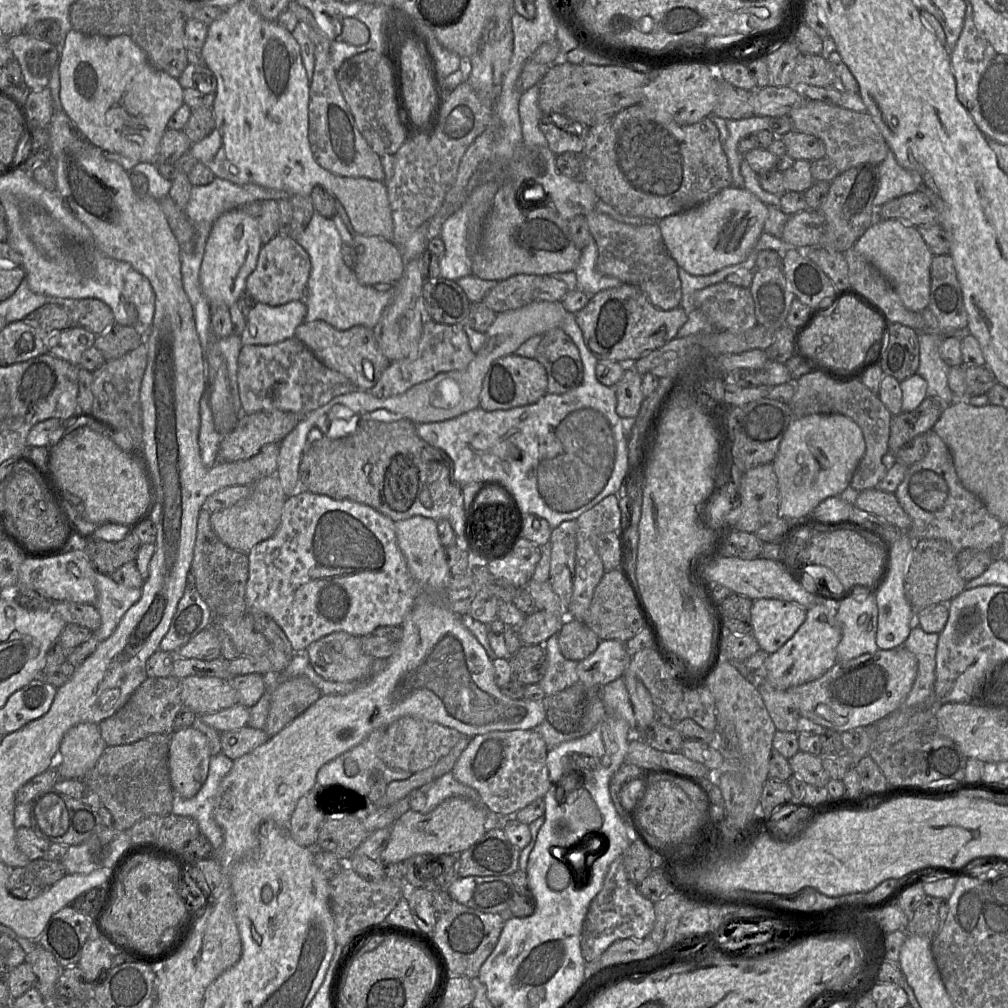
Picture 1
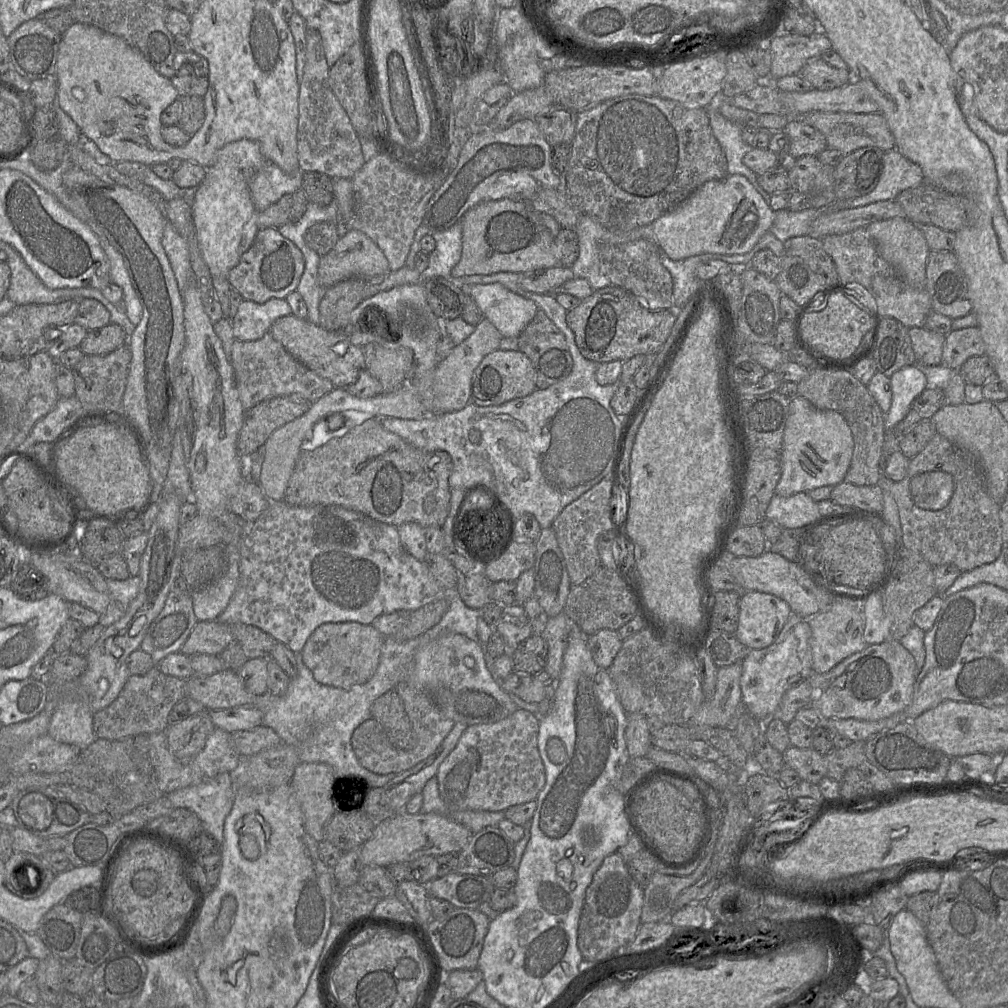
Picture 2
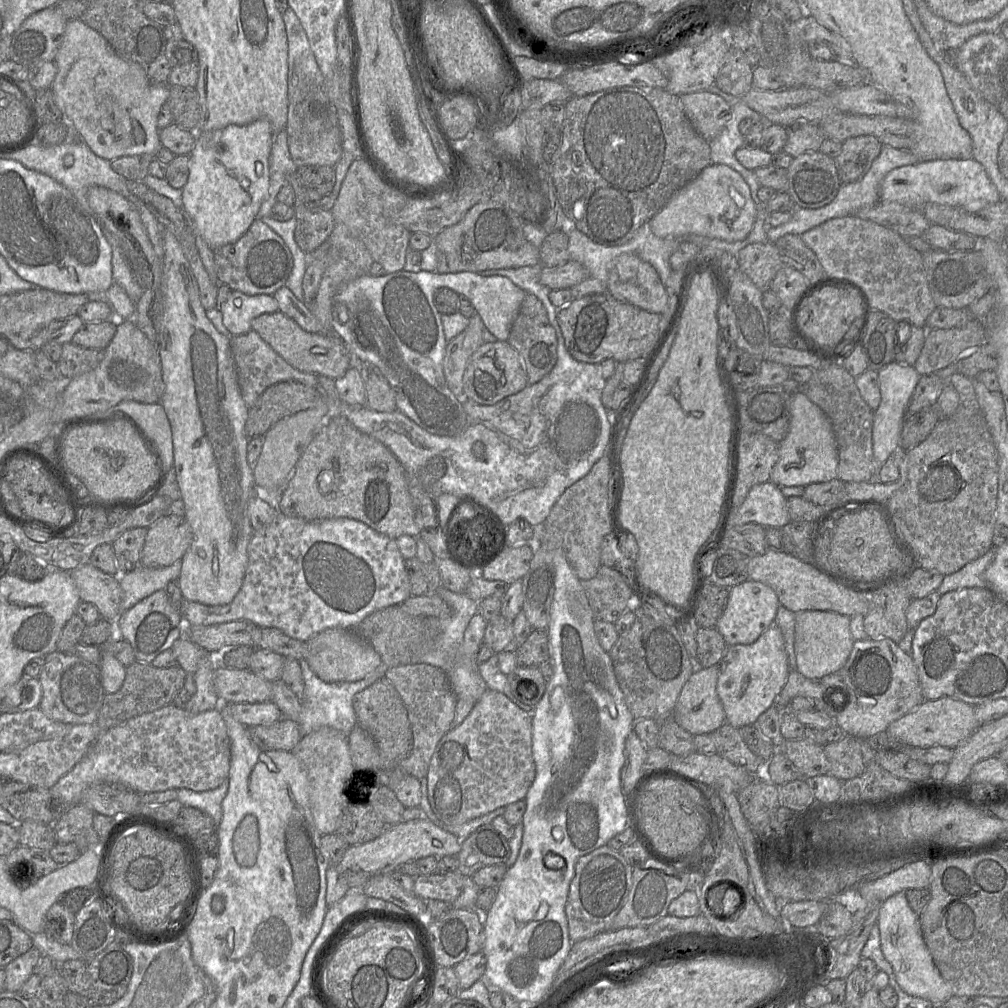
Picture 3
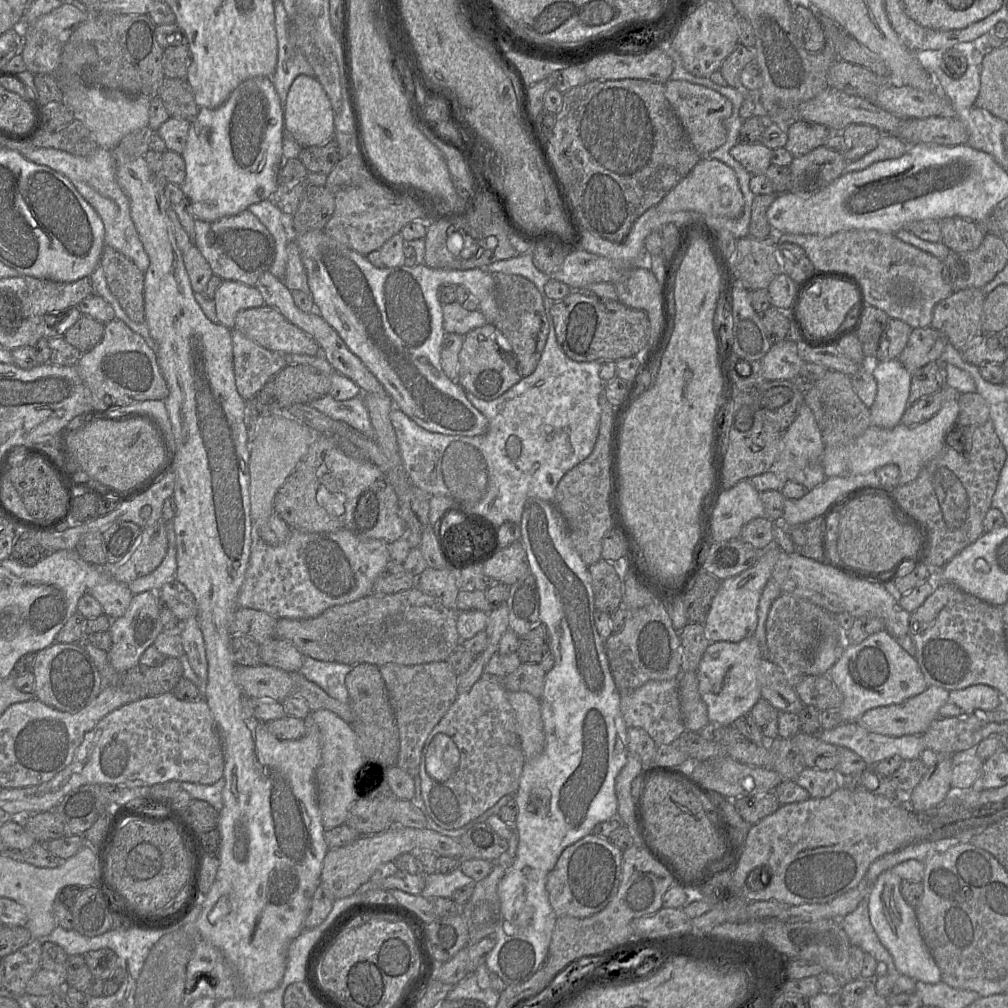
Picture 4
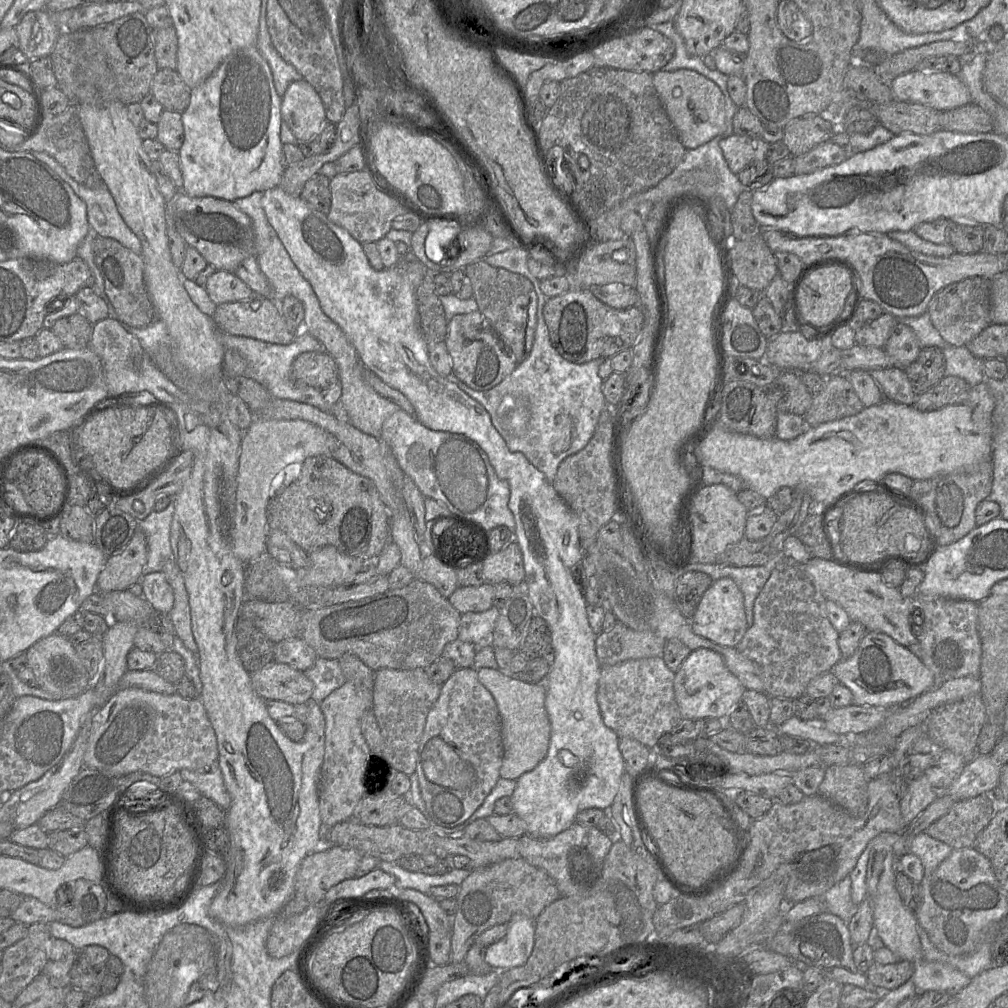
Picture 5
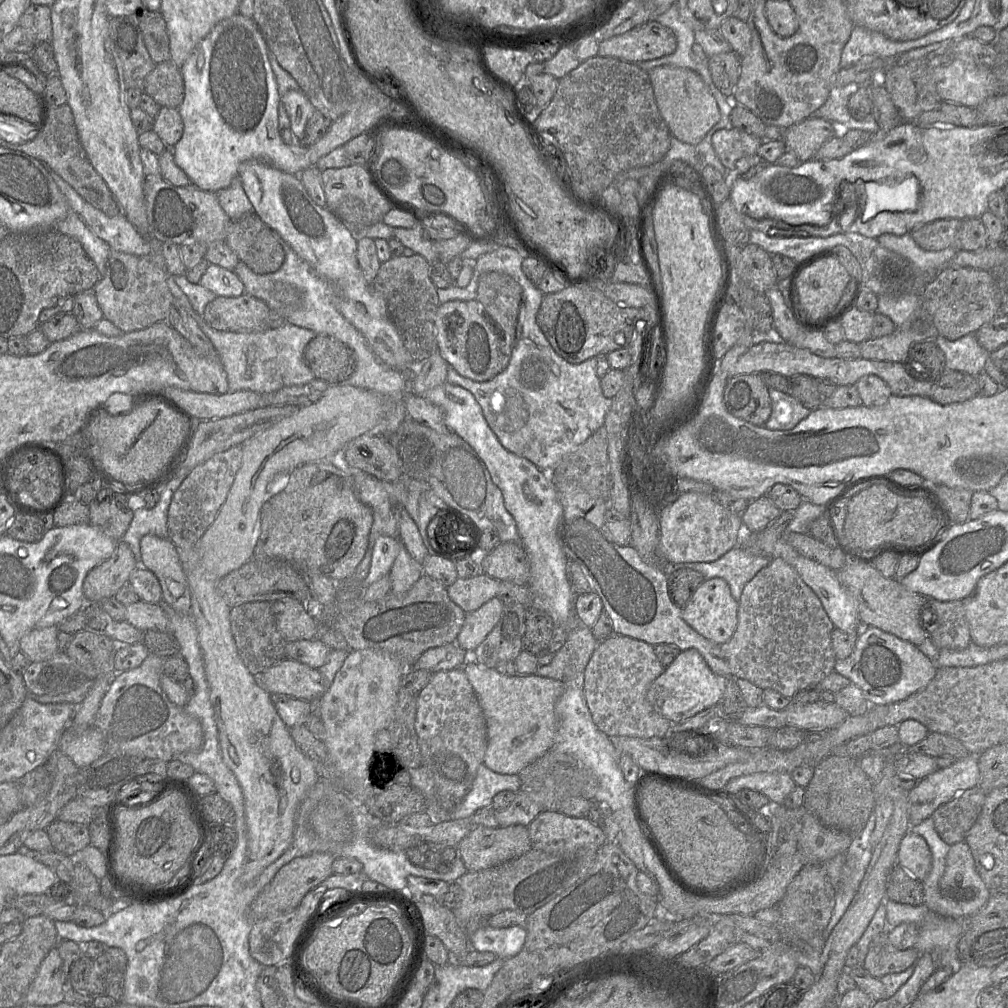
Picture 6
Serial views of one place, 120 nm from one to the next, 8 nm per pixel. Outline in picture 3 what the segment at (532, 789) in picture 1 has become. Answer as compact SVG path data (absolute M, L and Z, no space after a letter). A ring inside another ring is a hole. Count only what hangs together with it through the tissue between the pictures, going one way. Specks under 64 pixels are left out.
M488 689L481 696L481 698L474 703L474 706L469 715L464 721L450 729L439 741L435 751L431 757L429 769L426 775L428 801L433 813L446 825L460 825L472 819L478 818L485 814L494 811L495 809L507 806L519 800L524 800L526 794L532 785L536 775L535 762L532 753L532 717L529 713L518 708L507 696L504 694Z

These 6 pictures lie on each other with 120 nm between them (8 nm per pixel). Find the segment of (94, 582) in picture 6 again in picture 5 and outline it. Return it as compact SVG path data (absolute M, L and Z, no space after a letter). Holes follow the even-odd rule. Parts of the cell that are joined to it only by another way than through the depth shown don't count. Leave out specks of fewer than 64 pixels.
M137 529L124 551L107 558L97 578L97 591L121 591L140 582L147 556L146 536Z

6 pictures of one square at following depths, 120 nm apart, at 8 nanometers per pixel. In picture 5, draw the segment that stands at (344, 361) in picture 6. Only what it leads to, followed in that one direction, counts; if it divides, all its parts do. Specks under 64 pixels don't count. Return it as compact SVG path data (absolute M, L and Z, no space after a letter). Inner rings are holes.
M308 351L298 355L292 364L292 376L296 381L319 390L339 380L336 363L326 351Z

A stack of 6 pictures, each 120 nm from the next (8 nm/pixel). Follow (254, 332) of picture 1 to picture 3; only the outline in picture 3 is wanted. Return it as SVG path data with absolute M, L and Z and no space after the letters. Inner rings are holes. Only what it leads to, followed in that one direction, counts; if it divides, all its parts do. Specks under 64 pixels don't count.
M232 290L227 300L219 308L223 324L232 335L242 335L251 331L251 321L266 313L277 312L278 302L273 295L247 295Z

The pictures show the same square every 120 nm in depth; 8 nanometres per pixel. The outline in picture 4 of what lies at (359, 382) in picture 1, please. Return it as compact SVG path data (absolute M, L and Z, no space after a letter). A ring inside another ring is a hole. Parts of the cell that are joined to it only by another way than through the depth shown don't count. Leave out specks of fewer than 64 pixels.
M266 304L238 312L234 330L240 331L254 343L272 352L283 355L305 354L314 356L321 354L321 349L315 340L289 322L277 309Z

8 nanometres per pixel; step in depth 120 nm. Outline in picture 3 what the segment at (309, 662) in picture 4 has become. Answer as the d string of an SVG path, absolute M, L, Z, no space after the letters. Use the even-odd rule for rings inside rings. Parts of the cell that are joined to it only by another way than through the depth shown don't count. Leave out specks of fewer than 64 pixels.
M300 660L299 663L304 680L304 694L301 701L301 712L295 721L300 726L302 736L323 727L330 727L348 735L356 725L356 714L353 707L355 695L378 679L384 677L387 669L390 668L384 664L380 664L377 669L361 680L355 682L328 683L321 680L311 670L306 660Z

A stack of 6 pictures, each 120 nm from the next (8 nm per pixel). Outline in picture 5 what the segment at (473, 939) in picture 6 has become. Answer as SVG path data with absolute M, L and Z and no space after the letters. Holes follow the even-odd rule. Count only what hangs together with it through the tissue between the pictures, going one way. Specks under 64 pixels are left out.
M515 914L507 923L507 933L485 951L485 960L493 970L506 971L524 965L535 941L535 919Z

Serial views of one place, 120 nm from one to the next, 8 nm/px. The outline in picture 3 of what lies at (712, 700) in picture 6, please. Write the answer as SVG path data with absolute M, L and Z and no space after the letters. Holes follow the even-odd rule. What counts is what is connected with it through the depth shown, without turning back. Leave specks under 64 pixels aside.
M773 624L752 644L728 646L718 668L716 691L726 723L737 729L754 725L763 712L775 705L790 673L781 630Z

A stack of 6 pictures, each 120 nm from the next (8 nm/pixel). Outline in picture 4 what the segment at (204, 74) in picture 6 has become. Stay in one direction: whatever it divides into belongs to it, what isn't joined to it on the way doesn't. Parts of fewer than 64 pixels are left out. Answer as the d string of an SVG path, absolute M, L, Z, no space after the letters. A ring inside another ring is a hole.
M268 77L245 80L217 108L200 108L197 117L190 123L186 146L181 154L185 162L186 177L180 187L187 197L194 219L214 222L237 215L252 204L271 199L278 186L279 168L286 160L282 154L283 139L283 105Z

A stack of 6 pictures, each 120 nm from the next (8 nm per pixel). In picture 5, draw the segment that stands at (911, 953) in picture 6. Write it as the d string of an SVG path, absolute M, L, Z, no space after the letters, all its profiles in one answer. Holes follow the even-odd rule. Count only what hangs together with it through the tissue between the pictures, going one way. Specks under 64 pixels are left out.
M898 960L892 964L874 962L867 971L871 986L876 989L893 990L912 978L914 963L907 960Z

